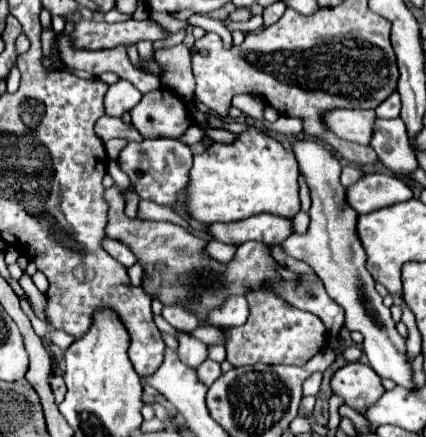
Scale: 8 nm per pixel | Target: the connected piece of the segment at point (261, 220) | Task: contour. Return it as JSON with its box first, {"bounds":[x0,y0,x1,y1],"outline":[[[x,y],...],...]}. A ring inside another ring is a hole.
{"bounds":[207,215,291,245],"outline":[[[253,215],[235,223],[213,223],[207,227],[207,235],[221,243],[241,245],[243,241],[261,241],[265,245],[279,245],[291,235],[291,221],[275,215]]]}

